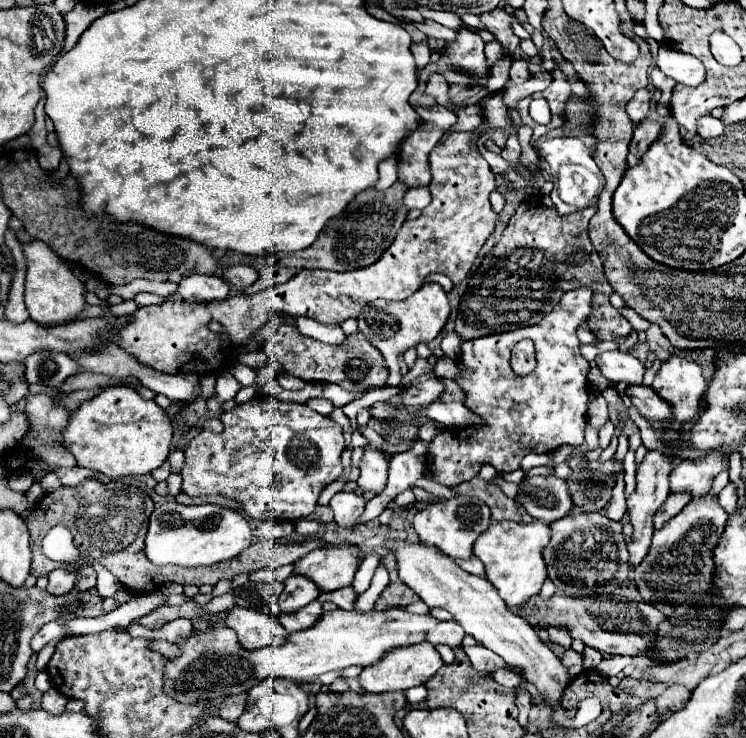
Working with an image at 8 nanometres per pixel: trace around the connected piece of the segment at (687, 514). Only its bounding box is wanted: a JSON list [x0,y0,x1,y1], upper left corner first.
[633,492,729,602]

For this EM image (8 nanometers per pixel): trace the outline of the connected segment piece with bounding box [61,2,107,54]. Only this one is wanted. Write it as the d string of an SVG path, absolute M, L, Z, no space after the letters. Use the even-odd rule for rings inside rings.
M79 2L71 12L65 14L65 22L67 22L67 36L65 36L65 48L61 54L69 52L79 36L87 30L87 26L97 20L99 16L103 16L107 12L107 4L83 4Z

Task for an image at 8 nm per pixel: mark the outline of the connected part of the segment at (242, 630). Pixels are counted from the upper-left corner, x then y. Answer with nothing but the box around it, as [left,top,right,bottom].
[225,606,287,650]

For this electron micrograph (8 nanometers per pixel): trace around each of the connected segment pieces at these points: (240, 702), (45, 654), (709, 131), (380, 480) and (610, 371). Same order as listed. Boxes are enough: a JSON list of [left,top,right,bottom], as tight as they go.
[[219,692,247,722],[37,642,55,670],[697,116,725,140],[357,444,387,494],[595,352,645,384]]

